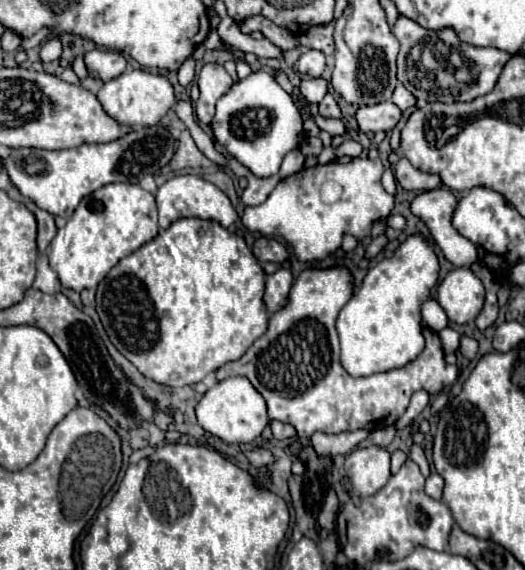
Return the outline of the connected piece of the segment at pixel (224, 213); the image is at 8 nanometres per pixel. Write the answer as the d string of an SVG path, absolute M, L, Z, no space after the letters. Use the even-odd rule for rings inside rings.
M175 175L165 181L157 191L157 209L158 223L163 229L167 229L173 221L181 217L217 219L223 227L231 227L237 221L237 211L233 209L229 197L219 187L197 175Z

